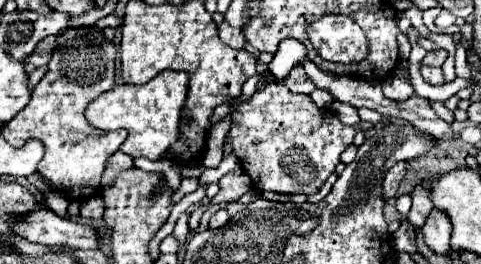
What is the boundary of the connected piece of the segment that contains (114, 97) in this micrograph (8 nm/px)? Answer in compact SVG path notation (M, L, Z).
M162 71L152 81L144 85L128 85L120 83L108 93L102 93L86 107L86 115L90 125L124 125L128 131L128 137L122 145L122 151L134 159L148 157L152 161L162 159L170 147L180 137L180 115L182 107L186 103L186 91L188 91L190 75L186 71Z

